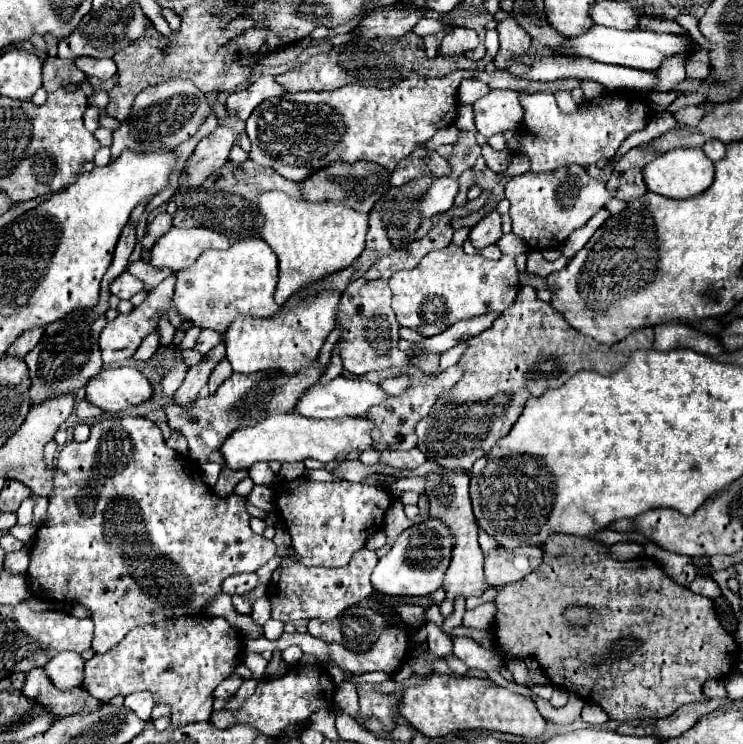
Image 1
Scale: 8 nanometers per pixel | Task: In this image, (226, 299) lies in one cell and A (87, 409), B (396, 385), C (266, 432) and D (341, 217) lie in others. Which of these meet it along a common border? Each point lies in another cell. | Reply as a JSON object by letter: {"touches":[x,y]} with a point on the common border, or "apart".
{"A":"apart","B":"apart","C":"apart","D":{"touches":[278,268]}}

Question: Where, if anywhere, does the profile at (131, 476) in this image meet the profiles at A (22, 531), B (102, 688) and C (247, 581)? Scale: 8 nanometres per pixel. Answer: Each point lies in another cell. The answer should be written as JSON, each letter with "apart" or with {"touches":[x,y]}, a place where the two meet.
{"A":{"touches":[34,539]},"B":{"touches":[150,623]},"C":{"touches":[232,574]}}

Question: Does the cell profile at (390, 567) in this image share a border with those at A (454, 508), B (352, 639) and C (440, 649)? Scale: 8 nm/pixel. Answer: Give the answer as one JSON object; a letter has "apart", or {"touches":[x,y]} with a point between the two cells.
{"A":{"touches":[452,546]},"B":"apart","C":"apart"}

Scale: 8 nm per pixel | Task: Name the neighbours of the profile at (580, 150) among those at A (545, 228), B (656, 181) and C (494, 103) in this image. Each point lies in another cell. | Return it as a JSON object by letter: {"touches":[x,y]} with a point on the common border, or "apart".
{"A":{"touches":[558,168]},"B":"apart","C":{"touches":[523,110]}}

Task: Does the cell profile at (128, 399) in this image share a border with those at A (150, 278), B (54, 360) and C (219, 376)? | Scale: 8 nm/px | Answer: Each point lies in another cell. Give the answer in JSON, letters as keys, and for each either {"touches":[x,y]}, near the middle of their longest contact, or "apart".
{"A":"apart","B":{"touches":[91,377]},"C":"apart"}

